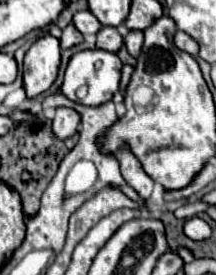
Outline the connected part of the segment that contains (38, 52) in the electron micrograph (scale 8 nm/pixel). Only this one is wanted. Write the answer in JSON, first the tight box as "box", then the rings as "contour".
{"box":[23,34,61,98],"contour":[[[51,34],[39,38],[25,54],[23,64],[23,84],[29,98],[35,98],[49,90],[55,82],[61,66],[59,40]]]}

